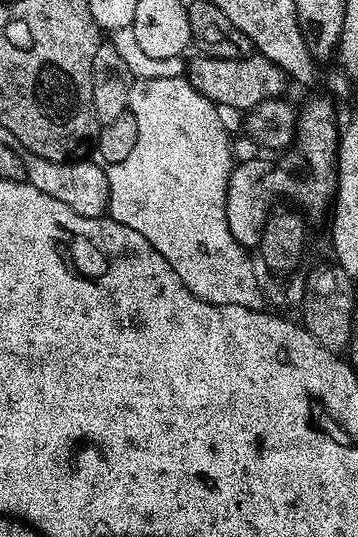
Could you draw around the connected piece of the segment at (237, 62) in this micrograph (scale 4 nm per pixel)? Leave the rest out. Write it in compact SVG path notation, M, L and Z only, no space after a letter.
M200 54L196 61L186 68L186 78L201 94L210 98L213 104L234 106L241 110L257 108L267 100L279 100L285 95L290 77L270 58L259 54L242 54L238 58L218 58Z

